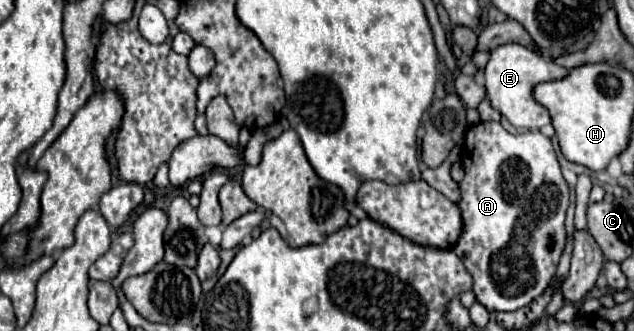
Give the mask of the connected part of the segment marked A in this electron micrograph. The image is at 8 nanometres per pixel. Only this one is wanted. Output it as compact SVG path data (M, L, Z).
M481 121L475 127L469 129L467 137L465 137L465 155L463 155L463 167L465 167L465 177L459 183L459 191L461 191L461 199L457 201L457 207L461 211L461 219L463 219L463 231L459 235L459 241L451 247L451 251L455 255L459 255L459 259L463 261L463 265L467 267L469 275L473 277L473 293L475 299L491 313L495 311L515 311L519 307L525 307L527 303L531 303L535 297L539 297L547 285L551 283L559 257L563 253L565 247L565 211L569 207L569 189L567 189L567 181L561 175L551 139L545 137L541 131L525 131L525 133L509 133L501 127L499 121Z

